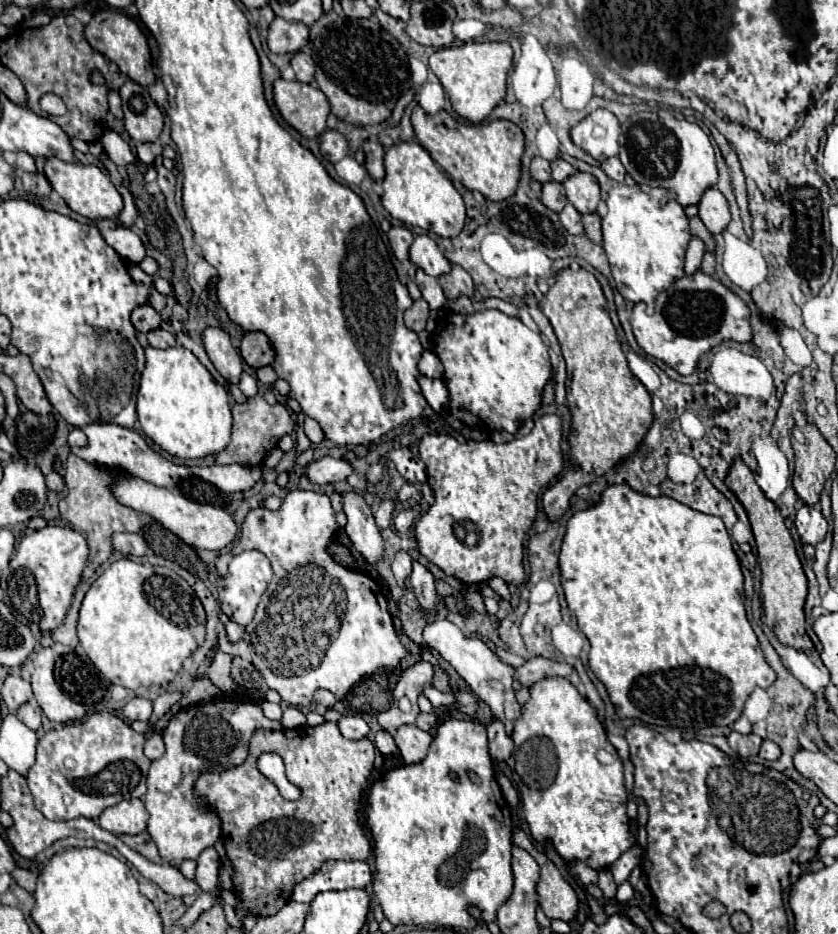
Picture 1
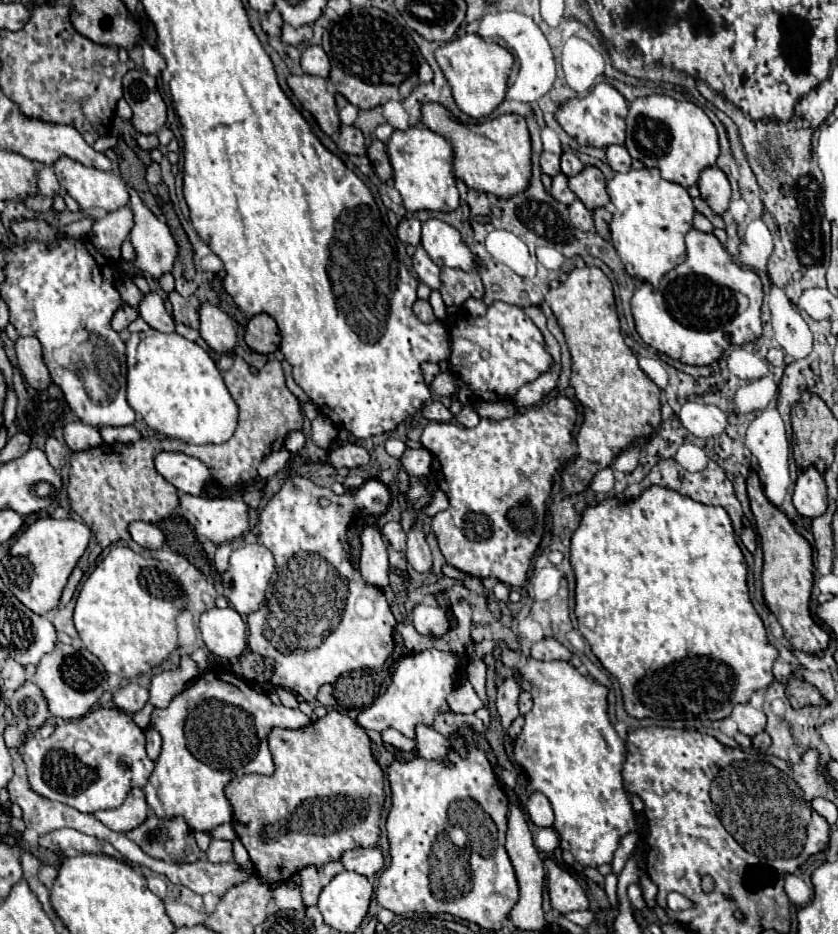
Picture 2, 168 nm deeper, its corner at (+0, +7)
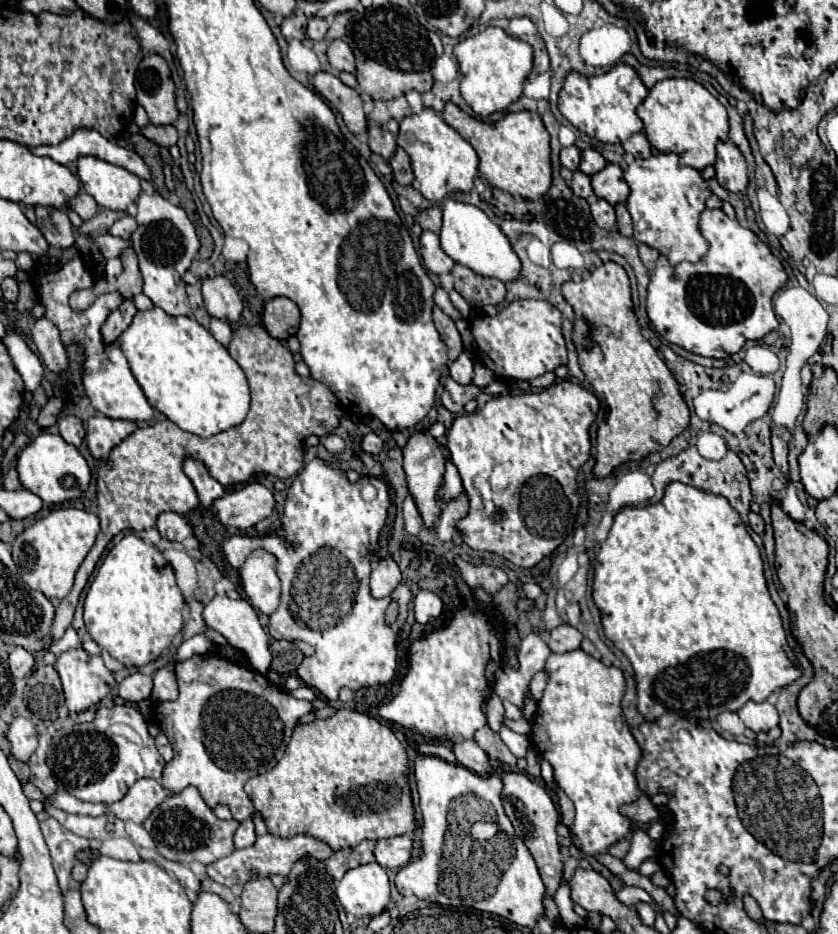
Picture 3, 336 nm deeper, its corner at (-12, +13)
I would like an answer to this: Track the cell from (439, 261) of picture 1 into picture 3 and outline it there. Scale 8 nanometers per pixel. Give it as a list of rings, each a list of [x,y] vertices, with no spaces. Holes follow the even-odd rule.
[[[447,199],[443,203],[443,227],[441,227],[441,249],[455,261],[483,277],[495,277],[499,281],[513,281],[519,275],[521,263],[513,253],[503,231],[479,209],[467,203]]]

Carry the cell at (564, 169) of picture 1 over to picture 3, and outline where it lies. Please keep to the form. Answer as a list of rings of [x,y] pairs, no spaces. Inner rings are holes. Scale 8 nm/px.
[[[585,149],[581,151],[581,171],[585,175],[593,175],[597,171],[601,171],[607,165],[607,161],[601,157],[601,153],[597,153],[595,149]]]

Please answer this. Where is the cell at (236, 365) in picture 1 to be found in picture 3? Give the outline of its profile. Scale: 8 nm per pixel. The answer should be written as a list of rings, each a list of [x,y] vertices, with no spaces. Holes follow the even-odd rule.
[[[213,277],[201,281],[201,291],[205,299],[205,307],[211,317],[227,321],[229,325],[237,325],[241,319],[243,303],[229,283],[227,277]]]

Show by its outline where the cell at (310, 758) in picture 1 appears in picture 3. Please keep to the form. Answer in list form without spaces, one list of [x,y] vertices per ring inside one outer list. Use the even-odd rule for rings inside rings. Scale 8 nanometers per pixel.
[[[339,709],[327,719],[299,723],[293,729],[293,737],[283,759],[271,771],[251,777],[245,783],[245,793],[253,801],[255,811],[261,813],[271,835],[285,839],[295,835],[311,835],[327,843],[333,851],[355,847],[367,839],[377,841],[405,835],[415,829],[405,747],[397,741],[389,727],[365,713],[349,709]]]

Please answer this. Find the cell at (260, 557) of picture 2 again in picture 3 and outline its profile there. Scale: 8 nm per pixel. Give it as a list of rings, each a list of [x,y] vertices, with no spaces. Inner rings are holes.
[[[255,549],[239,569],[241,587],[247,601],[261,613],[271,615],[279,605],[281,583],[277,577],[277,559],[265,549]]]

